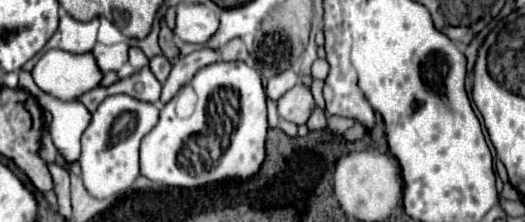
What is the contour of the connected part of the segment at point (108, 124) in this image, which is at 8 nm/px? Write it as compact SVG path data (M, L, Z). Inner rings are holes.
M109 95L93 113L93 121L81 139L81 177L89 193L97 199L123 195L139 177L139 143L157 125L159 109L153 103L133 99L131 95Z

